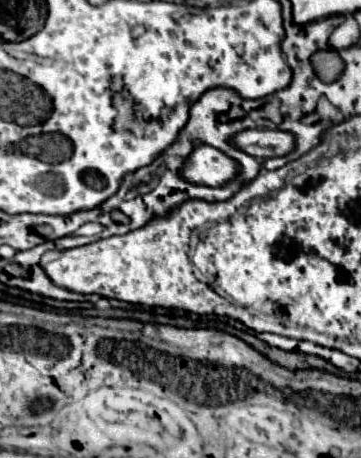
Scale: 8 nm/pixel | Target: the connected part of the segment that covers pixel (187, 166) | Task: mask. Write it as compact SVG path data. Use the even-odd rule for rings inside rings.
M198 145L184 161L180 175L194 185L220 187L230 181L238 171L234 159L226 157L222 151L212 149L210 145Z

